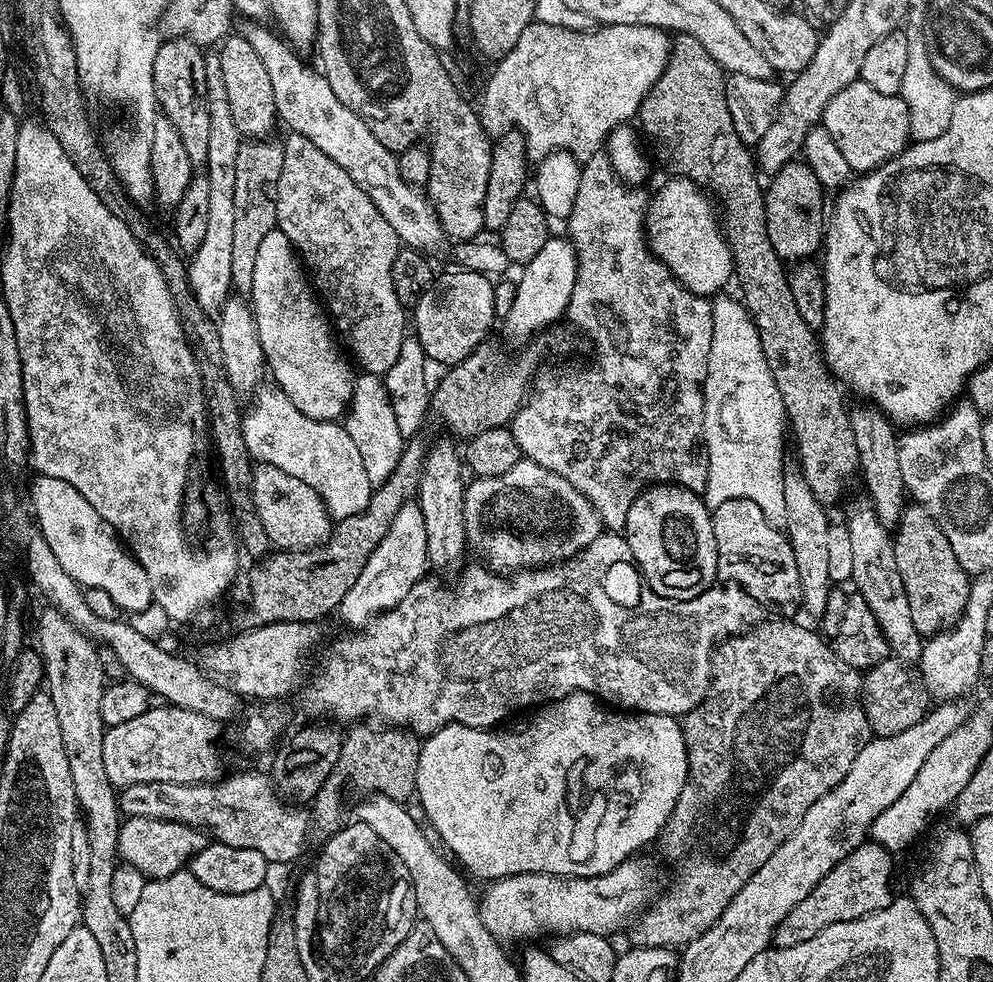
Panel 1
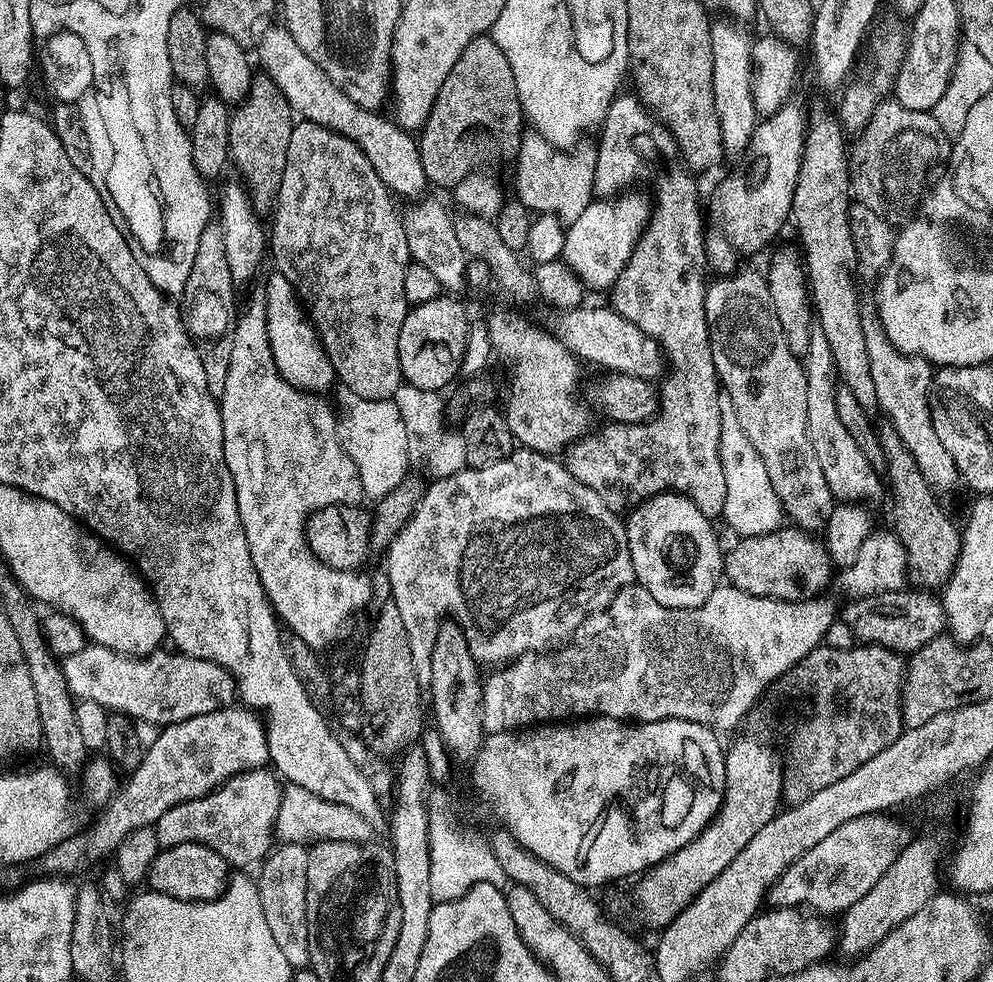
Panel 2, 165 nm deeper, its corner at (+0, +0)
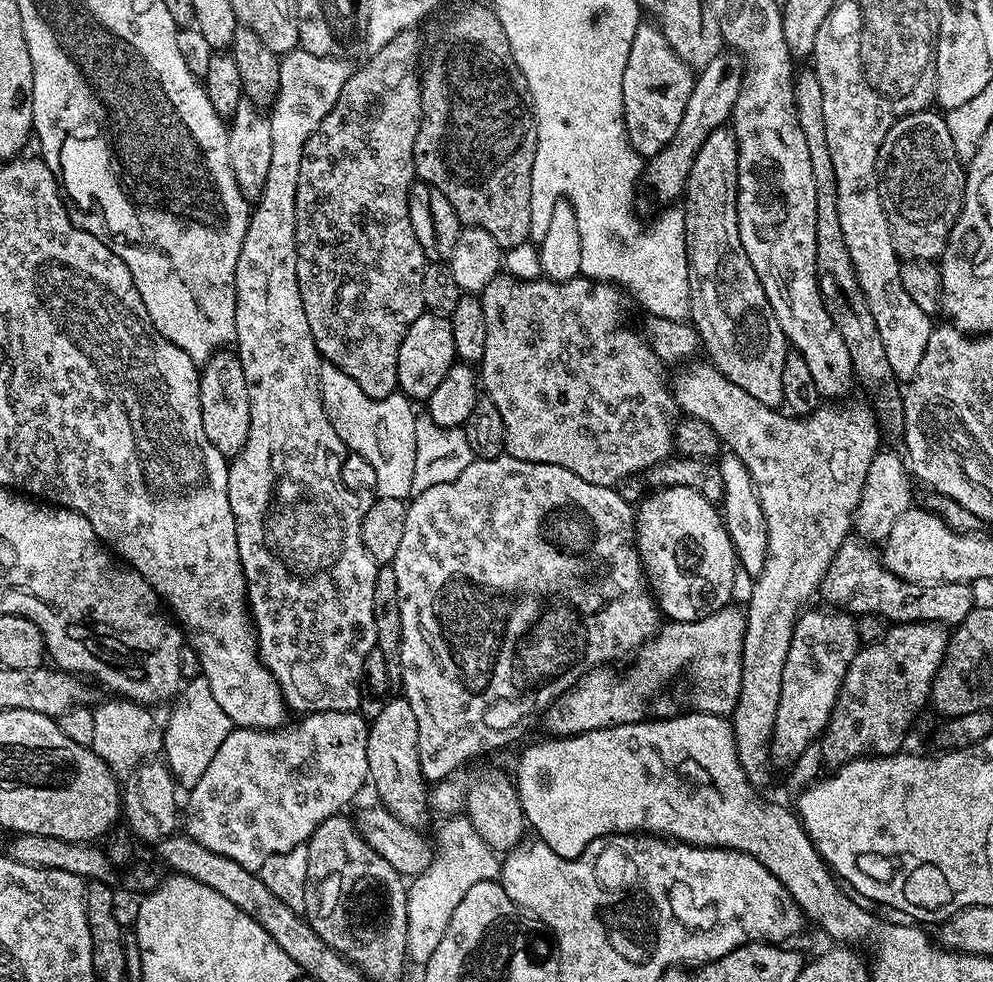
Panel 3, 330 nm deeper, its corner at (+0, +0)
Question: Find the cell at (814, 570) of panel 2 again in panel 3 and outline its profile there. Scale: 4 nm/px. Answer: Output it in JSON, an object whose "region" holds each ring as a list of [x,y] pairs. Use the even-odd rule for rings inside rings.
{"region":[[[849,538],[830,562],[824,575],[822,592],[828,595],[829,605],[846,606],[852,614],[856,612],[877,612],[885,616],[888,622],[897,624],[943,624],[955,626],[961,624],[974,607],[972,584],[911,584],[894,575],[884,566],[877,549],[864,542]]]}

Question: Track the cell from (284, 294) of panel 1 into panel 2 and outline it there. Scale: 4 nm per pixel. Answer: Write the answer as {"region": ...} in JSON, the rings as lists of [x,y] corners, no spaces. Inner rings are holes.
{"region":[[[273,271],[271,275],[268,285],[262,289],[262,295],[266,306],[266,326],[270,338],[270,350],[280,371],[280,377],[304,392],[327,393],[327,388],[333,387],[336,372],[332,368],[324,345],[321,344],[320,337],[316,335],[316,329],[313,328],[312,321],[308,319],[291,282],[280,272]]]}

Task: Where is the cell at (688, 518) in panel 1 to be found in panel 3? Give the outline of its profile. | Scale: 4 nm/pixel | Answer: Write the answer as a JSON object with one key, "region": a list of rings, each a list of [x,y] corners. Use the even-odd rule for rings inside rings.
{"region":[[[661,487],[656,490],[653,496],[645,495],[639,501],[636,513],[636,548],[640,552],[640,567],[644,569],[644,575],[651,591],[654,593],[654,599],[663,615],[669,621],[677,620],[678,622],[694,622],[714,614],[718,610],[729,607],[732,595],[730,589],[734,586],[734,570],[738,567],[736,551],[728,537],[728,531],[724,525],[723,515],[718,511],[717,505],[712,504],[702,494],[698,494],[693,488],[665,488]]]}

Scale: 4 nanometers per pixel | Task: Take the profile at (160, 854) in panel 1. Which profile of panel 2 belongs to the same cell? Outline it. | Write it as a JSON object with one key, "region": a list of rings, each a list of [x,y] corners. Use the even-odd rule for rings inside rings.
{"region":[[[267,767],[255,768],[230,778],[202,798],[170,806],[170,810],[166,810],[166,814],[162,814],[154,826],[156,837],[161,849],[182,843],[198,843],[216,851],[230,866],[256,866],[274,847],[281,799],[282,784],[277,773]]]}

